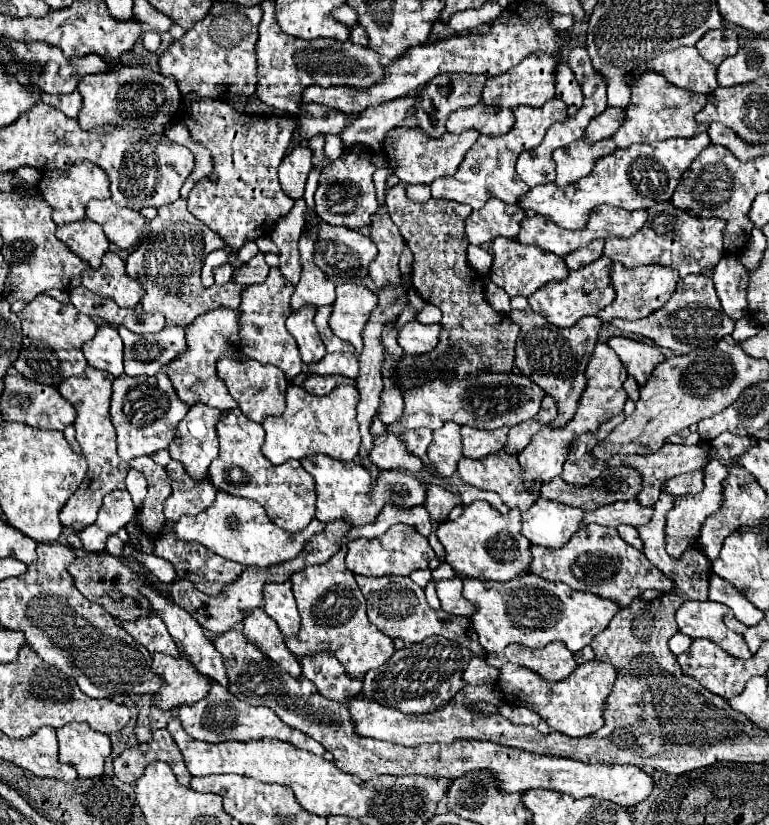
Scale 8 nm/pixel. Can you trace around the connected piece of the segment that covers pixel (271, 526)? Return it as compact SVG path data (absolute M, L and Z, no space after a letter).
M217 491L215 501L205 511L197 515L183 515L179 521L165 521L161 535L175 533L177 539L197 541L207 549L215 551L217 555L237 561L245 567L271 567L271 565L295 559L303 551L303 545L311 539L311 535L321 533L323 529L325 529L325 523L321 523L319 519L313 519L299 533L283 531L275 523L271 523L267 513L257 503L243 497L229 495L225 491Z

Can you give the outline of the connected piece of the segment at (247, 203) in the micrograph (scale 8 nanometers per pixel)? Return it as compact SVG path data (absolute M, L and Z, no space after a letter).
M189 93L181 97L179 113L175 119L181 121L189 129L191 139L195 143L199 143L211 151L211 159L213 159L211 175L217 175L215 181L211 179L211 175L197 181L189 193L189 199L187 199L189 211L199 221L203 221L209 229L217 231L221 235L221 239L225 241L225 247L209 253L205 259L205 265L203 265L201 279L203 279L205 287L211 287L213 285L213 269L217 265L227 263L231 253L237 251L243 243L255 241L259 237L267 237L269 231L273 231L277 219L291 211L295 201L281 191L279 181L277 181L277 167L287 153L287 147L293 139L293 131L295 131L299 119L293 115L277 115L277 113L273 113L273 115L245 115L221 99L209 99L209 97L197 97L197 95L191 95L191 99L189 99Z

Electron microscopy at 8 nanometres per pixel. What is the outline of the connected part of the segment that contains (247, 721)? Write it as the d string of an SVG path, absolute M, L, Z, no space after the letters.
M213 683L211 691L207 693L205 699L197 701L195 705L181 705L179 709L179 721L183 723L183 729L187 735L207 741L207 743L223 743L223 741L253 741L253 739L265 739L273 737L279 741L287 741L299 749L305 749L313 755L323 755L325 749L321 743L311 739L309 735L281 723L281 719L269 709L269 707L255 707L251 703L239 701L233 693L229 693L227 687Z

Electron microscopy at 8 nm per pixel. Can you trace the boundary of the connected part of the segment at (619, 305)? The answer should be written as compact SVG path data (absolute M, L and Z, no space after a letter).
M619 263L613 267L613 287L617 291L617 297L611 305L607 305L605 309L601 309L597 313L597 317L607 323L615 317L619 319L643 319L647 317L651 311L663 307L663 303L671 297L673 293L673 269L671 267L653 267L653 265L645 265L645 267L637 267L637 269L625 269Z

